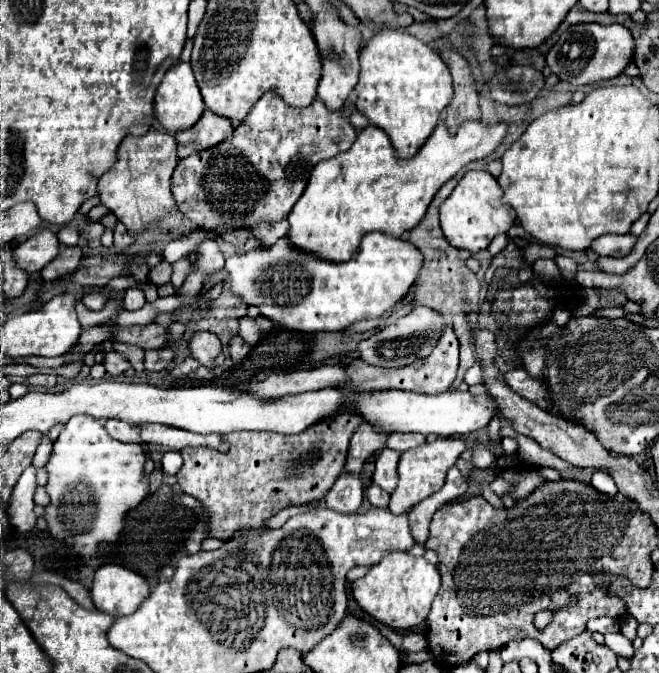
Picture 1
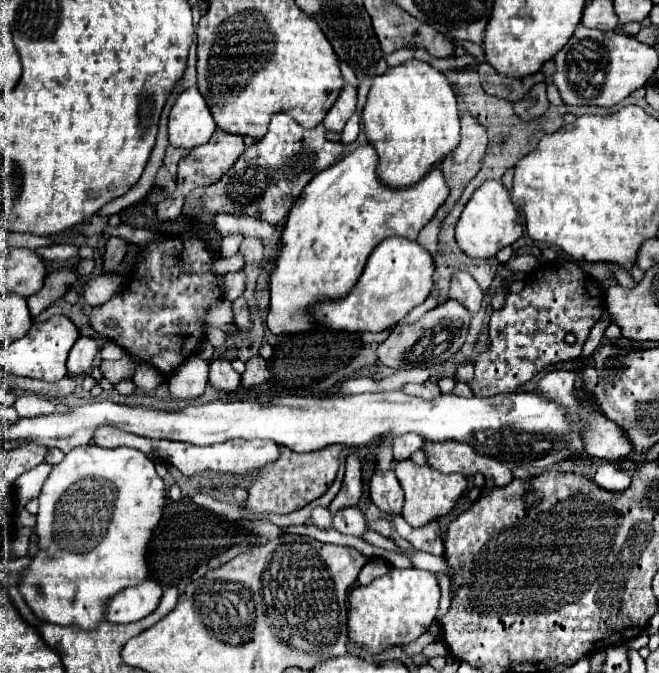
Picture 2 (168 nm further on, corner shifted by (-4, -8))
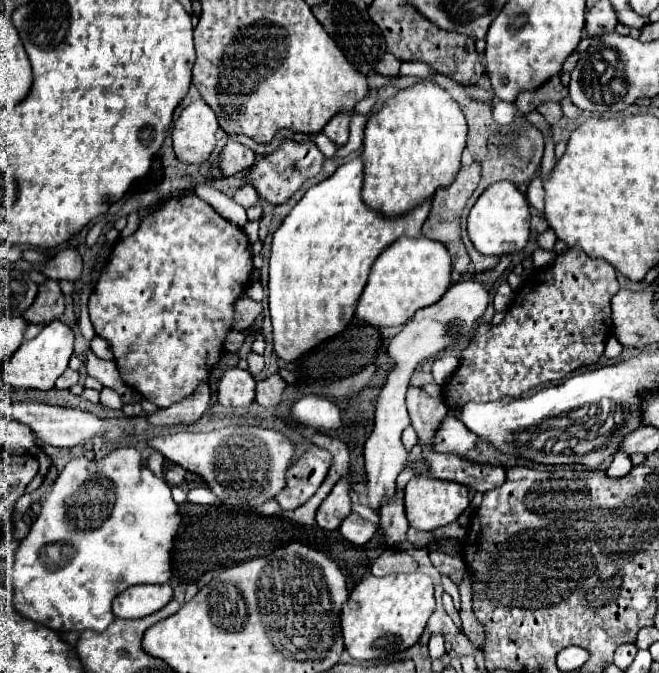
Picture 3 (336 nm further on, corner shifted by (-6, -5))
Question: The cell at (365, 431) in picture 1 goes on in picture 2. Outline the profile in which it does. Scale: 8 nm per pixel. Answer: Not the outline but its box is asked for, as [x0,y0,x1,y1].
[330,452,362,514]

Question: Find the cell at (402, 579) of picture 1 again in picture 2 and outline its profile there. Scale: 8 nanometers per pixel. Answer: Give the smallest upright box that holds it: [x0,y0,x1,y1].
[348,568,440,654]

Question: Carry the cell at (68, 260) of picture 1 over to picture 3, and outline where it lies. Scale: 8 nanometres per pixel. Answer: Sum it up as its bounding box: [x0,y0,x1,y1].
[22,279,64,323]

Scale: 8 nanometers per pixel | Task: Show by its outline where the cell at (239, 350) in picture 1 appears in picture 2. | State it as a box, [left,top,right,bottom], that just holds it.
[242,356,270,388]

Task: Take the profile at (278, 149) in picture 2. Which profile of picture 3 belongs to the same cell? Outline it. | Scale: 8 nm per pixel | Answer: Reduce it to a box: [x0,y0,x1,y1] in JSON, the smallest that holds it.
[248,139,324,205]

